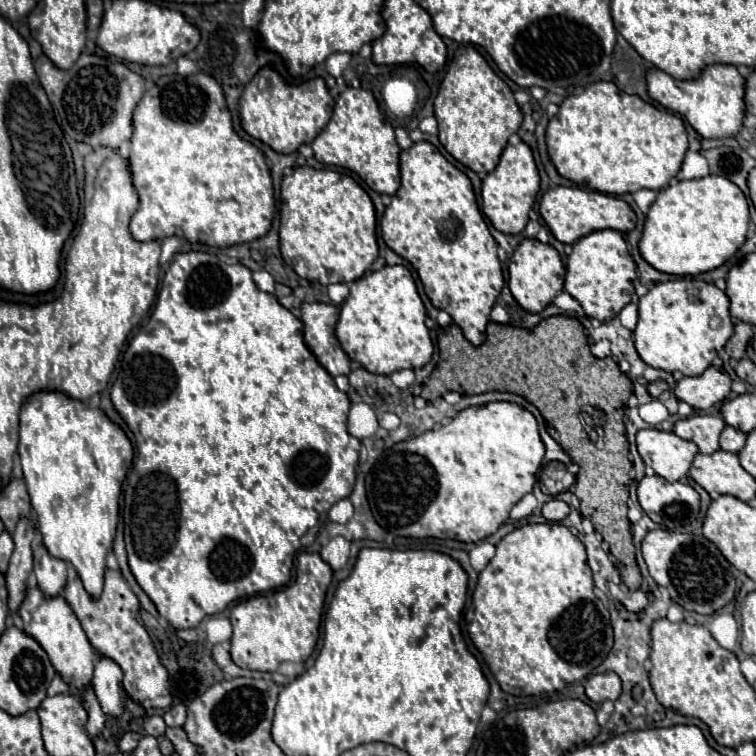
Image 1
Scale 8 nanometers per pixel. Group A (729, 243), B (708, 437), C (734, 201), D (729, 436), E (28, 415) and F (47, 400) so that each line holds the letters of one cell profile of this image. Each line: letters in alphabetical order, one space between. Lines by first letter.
A C
B
D
E F

